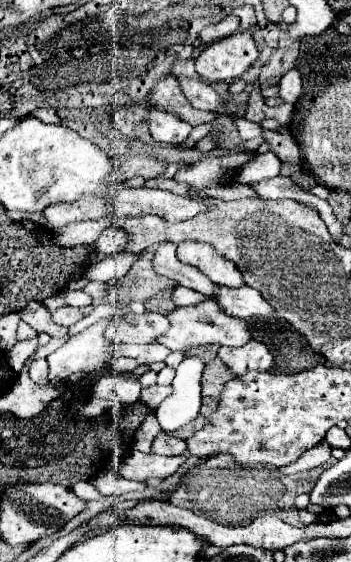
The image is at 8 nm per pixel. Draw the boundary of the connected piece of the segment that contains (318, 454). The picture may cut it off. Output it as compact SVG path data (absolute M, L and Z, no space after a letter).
M326 441L318 443L316 447L312 447L310 451L306 451L298 461L286 465L286 467L280 467L278 471L282 475L294 475L294 473L300 473L300 471L308 471L308 469L316 469L316 467L322 467L324 463L330 461L330 445Z

